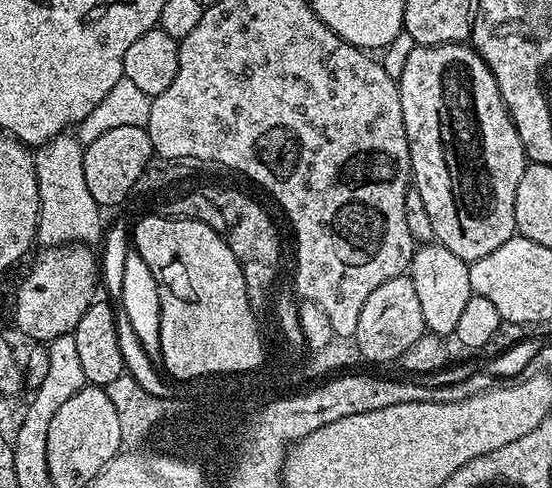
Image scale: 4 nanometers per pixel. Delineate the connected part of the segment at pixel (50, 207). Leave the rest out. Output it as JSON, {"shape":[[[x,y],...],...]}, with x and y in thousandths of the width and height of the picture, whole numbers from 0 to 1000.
{"shape":[[[125,273],[96,281],[62,311],[72,404],[65,492],[72,504],[141,498],[168,502],[185,488],[185,430],[158,385],[158,367],[152,365],[150,352],[150,318],[150,295]]]}

